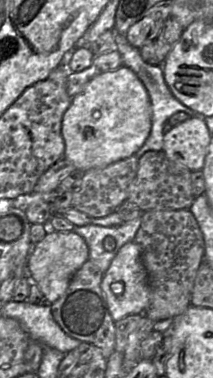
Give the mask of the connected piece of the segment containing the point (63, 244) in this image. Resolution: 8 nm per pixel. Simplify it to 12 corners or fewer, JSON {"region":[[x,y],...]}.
{"region":[[48,230],[26,275],[52,304],[87,260],[74,231]]}

